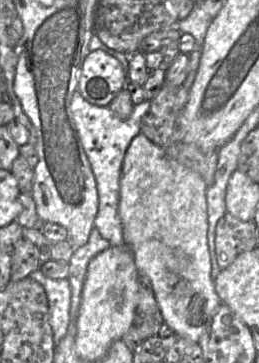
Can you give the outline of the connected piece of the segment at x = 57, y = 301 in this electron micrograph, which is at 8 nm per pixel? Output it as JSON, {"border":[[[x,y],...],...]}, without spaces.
{"border":[[[40,269],[30,274],[45,289],[48,304],[50,325],[57,346],[65,337],[70,322],[71,287],[67,278],[51,279],[43,275]]]}

